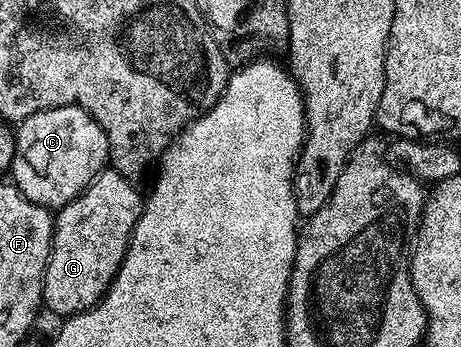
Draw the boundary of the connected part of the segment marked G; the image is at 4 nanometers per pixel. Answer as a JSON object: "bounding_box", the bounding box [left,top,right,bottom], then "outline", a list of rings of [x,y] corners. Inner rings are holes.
{"bounding_box":[43,168,143,316],"outline":[[[106,168],[75,200],[56,211],[53,243],[43,284],[44,309],[68,316],[90,310],[109,291],[113,278],[123,264],[129,237],[143,209],[143,194],[118,170]]]}

